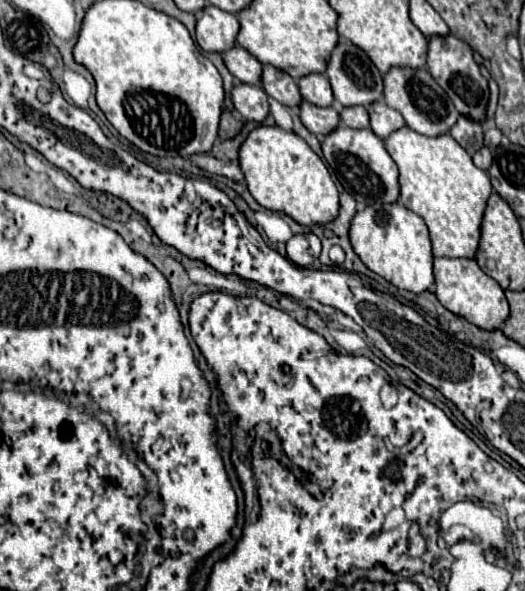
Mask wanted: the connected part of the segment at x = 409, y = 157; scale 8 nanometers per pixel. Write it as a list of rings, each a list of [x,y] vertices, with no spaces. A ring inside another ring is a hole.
[[[405,126],[393,132],[385,140],[385,146],[399,166],[399,202],[425,220],[433,254],[445,258],[475,258],[481,238],[481,218],[493,194],[487,172],[479,170],[471,156],[449,134],[431,138]]]

